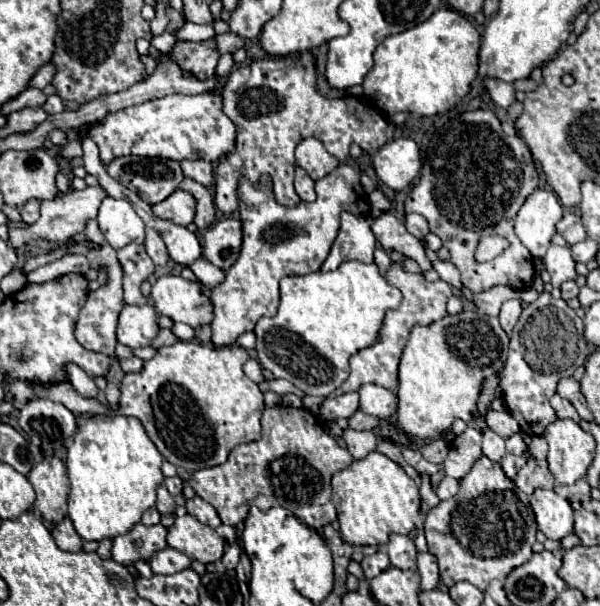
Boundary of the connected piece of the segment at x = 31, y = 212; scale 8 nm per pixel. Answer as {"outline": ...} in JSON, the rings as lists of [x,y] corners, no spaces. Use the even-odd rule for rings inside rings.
{"outline":[[[30,199],[22,209],[20,209],[20,217],[26,225],[32,225],[38,221],[40,215],[40,207],[38,207],[38,199]]]}

